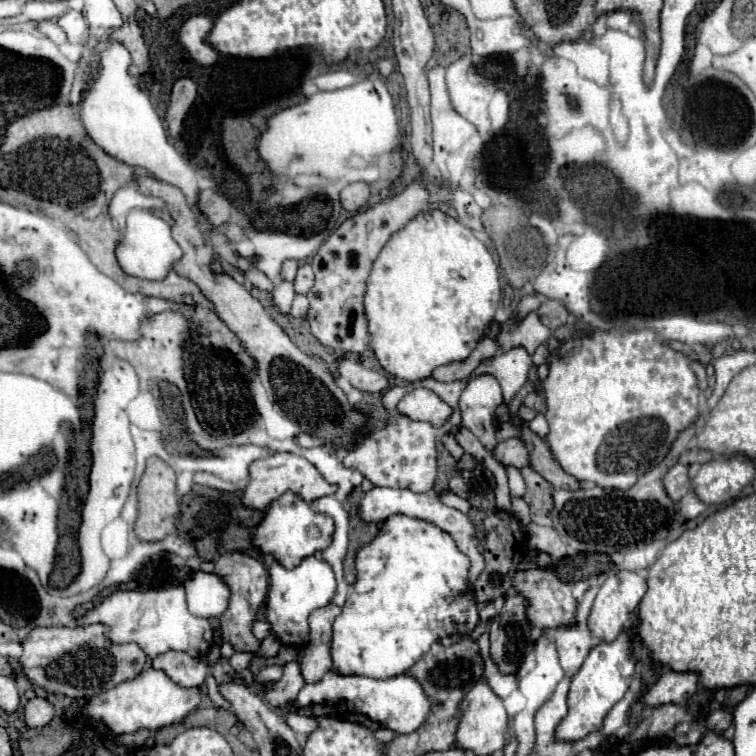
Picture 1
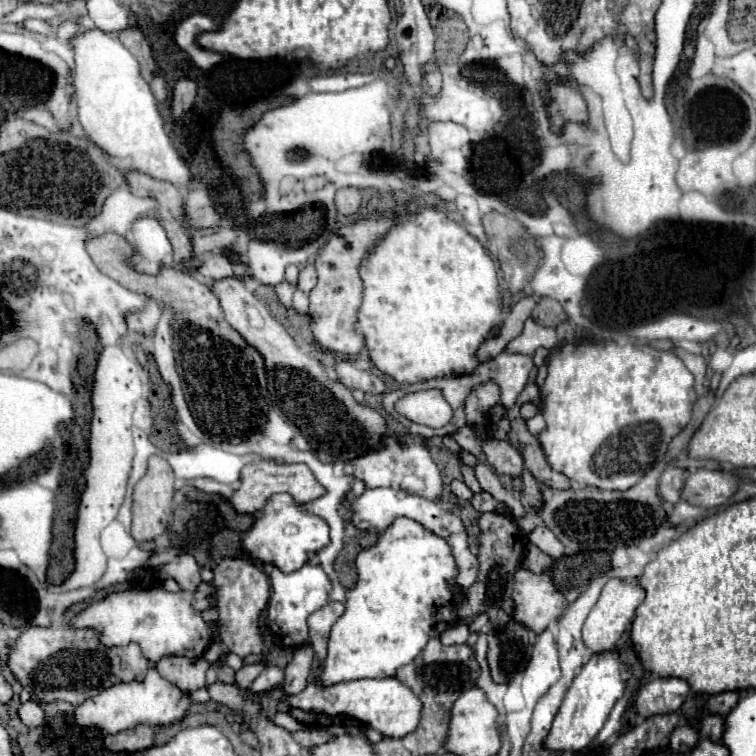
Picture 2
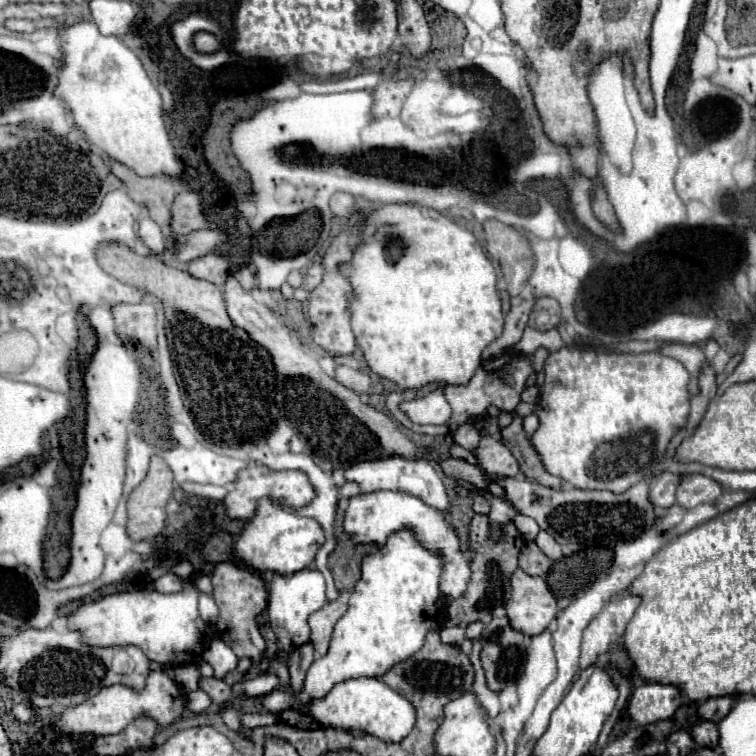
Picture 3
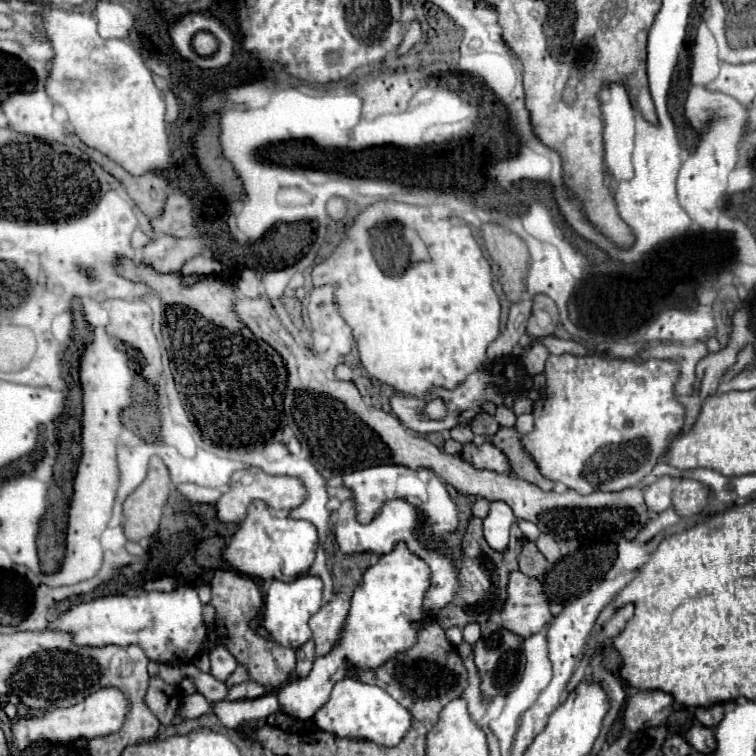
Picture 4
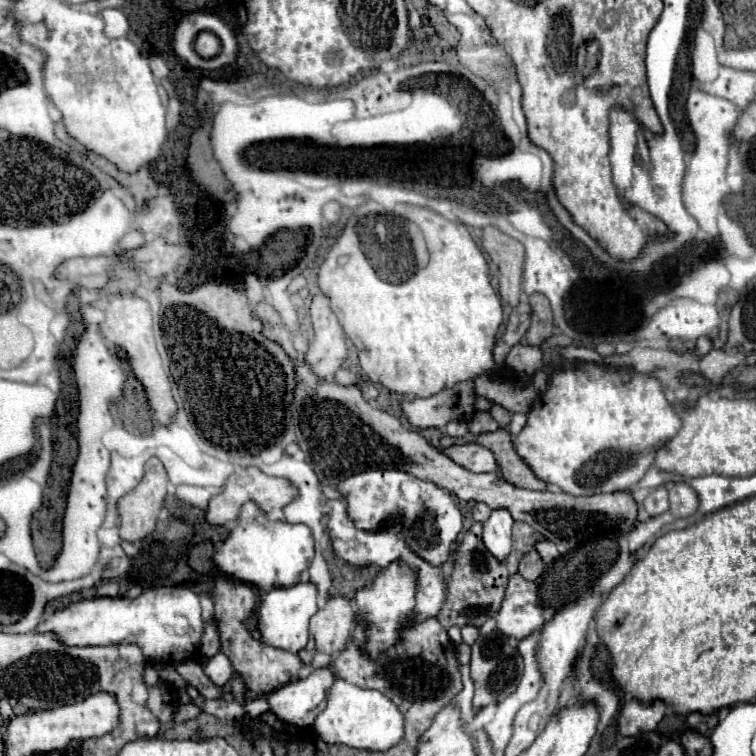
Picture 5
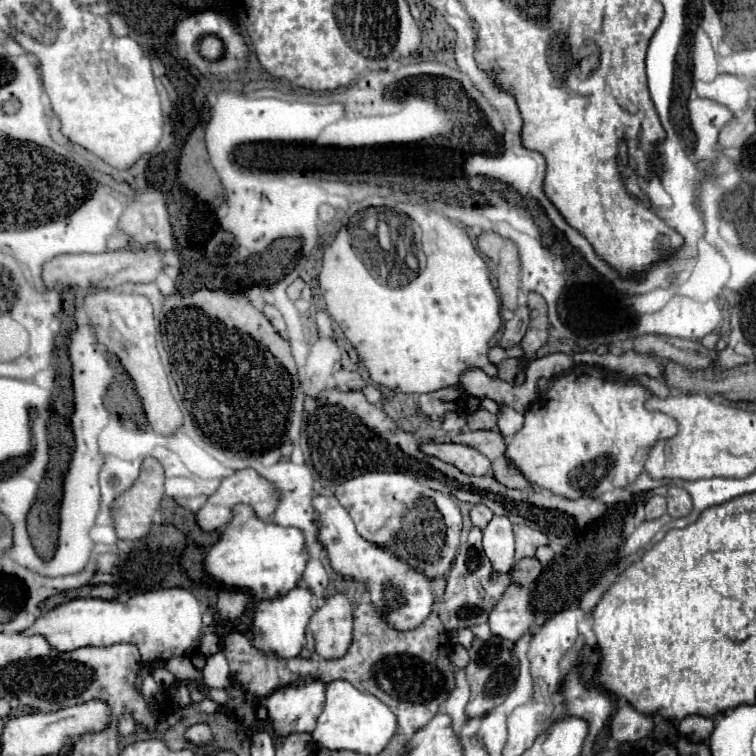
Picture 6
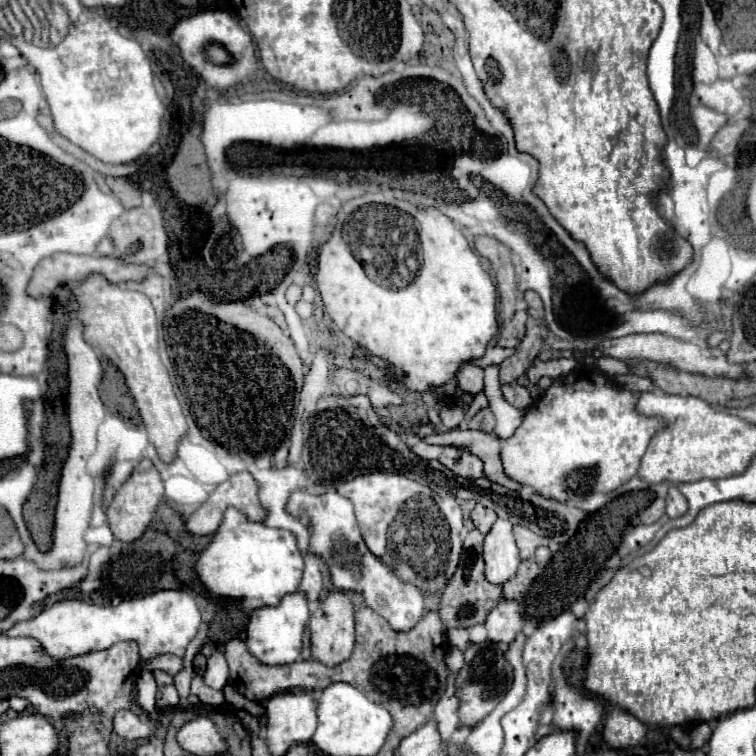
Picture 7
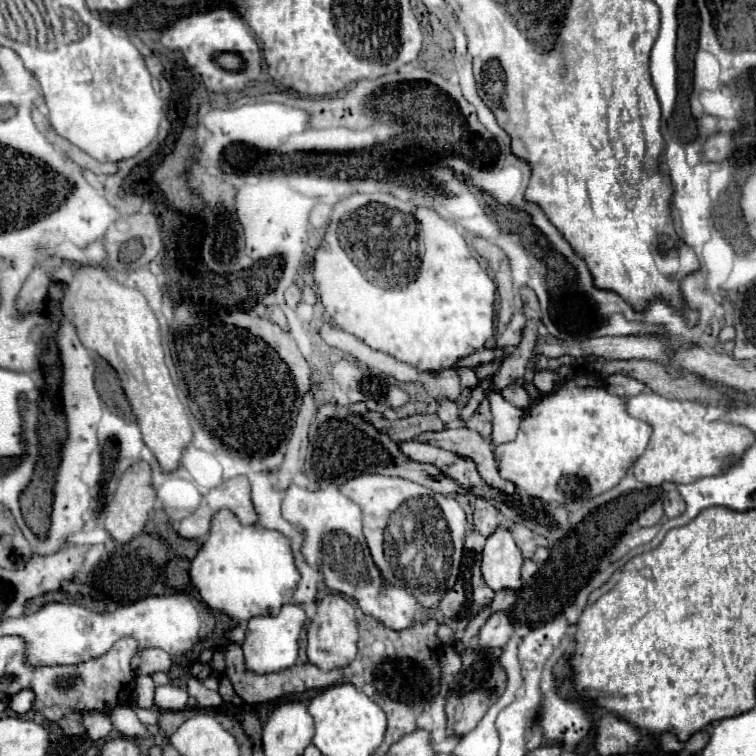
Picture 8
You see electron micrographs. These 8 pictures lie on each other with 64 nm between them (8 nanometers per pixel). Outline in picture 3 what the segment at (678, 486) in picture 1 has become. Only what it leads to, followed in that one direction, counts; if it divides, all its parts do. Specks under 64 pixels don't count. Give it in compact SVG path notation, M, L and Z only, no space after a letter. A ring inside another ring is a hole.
M662 472L660 476L656 476L650 488L650 500L654 502L654 506L670 508L676 502L676 488L680 480L682 476L672 474L672 472Z

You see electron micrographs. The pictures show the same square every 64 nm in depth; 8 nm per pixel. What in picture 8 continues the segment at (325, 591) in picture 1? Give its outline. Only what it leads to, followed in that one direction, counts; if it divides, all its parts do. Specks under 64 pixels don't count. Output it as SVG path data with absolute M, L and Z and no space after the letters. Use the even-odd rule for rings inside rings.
M284 604L276 616L268 614L268 616L250 618L246 626L246 640L242 644L246 666L258 674L282 672L294 666L298 658L298 638L300 638L304 622L306 622L306 614L300 604Z

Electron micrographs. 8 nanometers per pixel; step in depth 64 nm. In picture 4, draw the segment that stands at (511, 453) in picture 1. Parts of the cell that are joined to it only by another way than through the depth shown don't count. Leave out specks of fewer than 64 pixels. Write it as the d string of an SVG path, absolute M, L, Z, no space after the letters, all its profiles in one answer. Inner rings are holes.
M484 440L482 444L466 444L462 450L462 458L466 458L470 464L474 464L480 470L494 470L494 472L510 472L508 458L504 452L500 452L490 440Z

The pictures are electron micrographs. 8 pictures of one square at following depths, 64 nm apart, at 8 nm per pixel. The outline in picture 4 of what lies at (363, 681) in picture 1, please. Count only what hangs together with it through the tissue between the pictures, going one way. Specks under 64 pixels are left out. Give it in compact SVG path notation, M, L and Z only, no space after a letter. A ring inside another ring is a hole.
M344 678L334 684L330 700L314 714L314 722L320 730L332 732L340 738L366 738L382 746L396 746L408 732L412 716L380 686L364 684L356 678ZM274 692L264 694L254 700L238 700L238 702L218 702L214 704L214 714L226 728L238 728L248 720L266 720L270 714L278 712L278 696Z

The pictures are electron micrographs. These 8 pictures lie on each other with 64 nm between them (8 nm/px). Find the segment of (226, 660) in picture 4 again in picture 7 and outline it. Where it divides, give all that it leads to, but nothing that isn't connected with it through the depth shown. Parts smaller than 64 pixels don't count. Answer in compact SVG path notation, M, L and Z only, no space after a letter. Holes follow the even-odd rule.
M220 650L210 656L210 670L206 670L204 676L208 678L206 684L214 690L222 690L226 686L226 682L228 682L228 664L226 664L226 658Z

